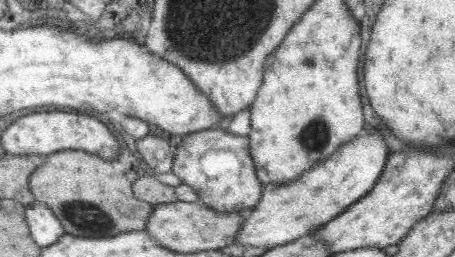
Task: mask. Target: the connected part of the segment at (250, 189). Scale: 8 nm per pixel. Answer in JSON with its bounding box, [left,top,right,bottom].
[173,128,265,213]

